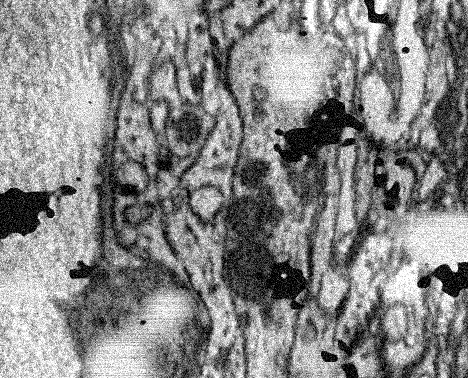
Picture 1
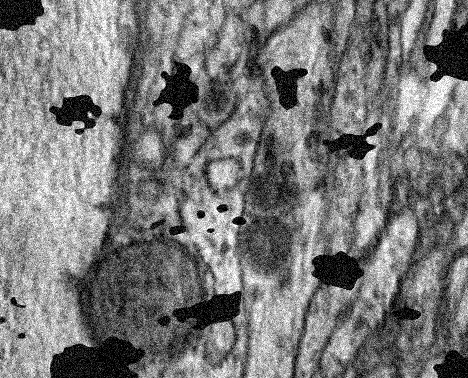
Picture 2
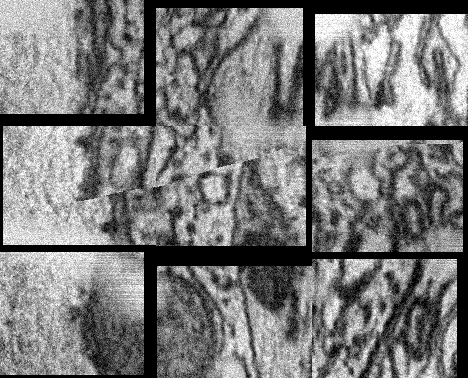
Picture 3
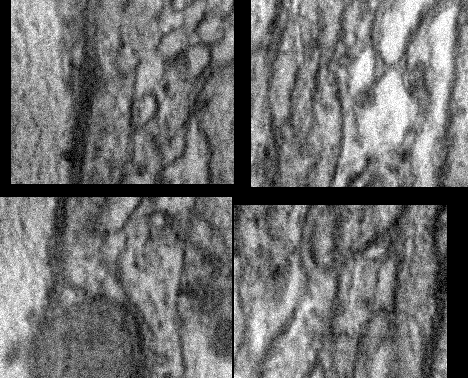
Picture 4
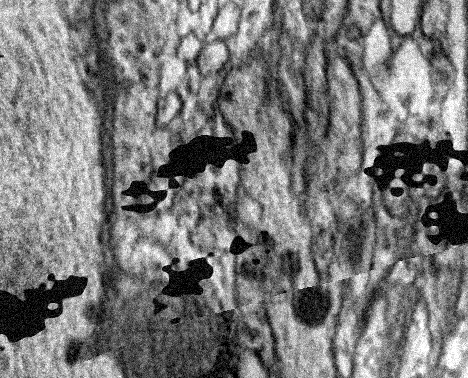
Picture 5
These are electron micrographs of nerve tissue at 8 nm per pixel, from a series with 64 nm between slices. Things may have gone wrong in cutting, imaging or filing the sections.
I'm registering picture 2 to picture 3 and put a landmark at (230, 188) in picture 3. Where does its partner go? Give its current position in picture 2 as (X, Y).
(239, 170)

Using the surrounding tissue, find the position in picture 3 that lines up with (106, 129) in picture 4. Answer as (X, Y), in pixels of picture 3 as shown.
(110, 109)

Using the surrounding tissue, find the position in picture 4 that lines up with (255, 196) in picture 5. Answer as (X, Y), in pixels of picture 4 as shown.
(206, 217)

